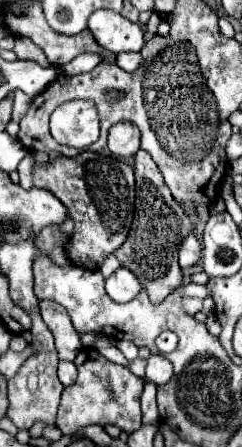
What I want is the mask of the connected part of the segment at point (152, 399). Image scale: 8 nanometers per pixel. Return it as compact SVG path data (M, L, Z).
M146 383L144 385L144 393L142 393L142 423L148 425L158 425L160 423L160 415L158 415L158 405L156 405L156 385L154 383Z

